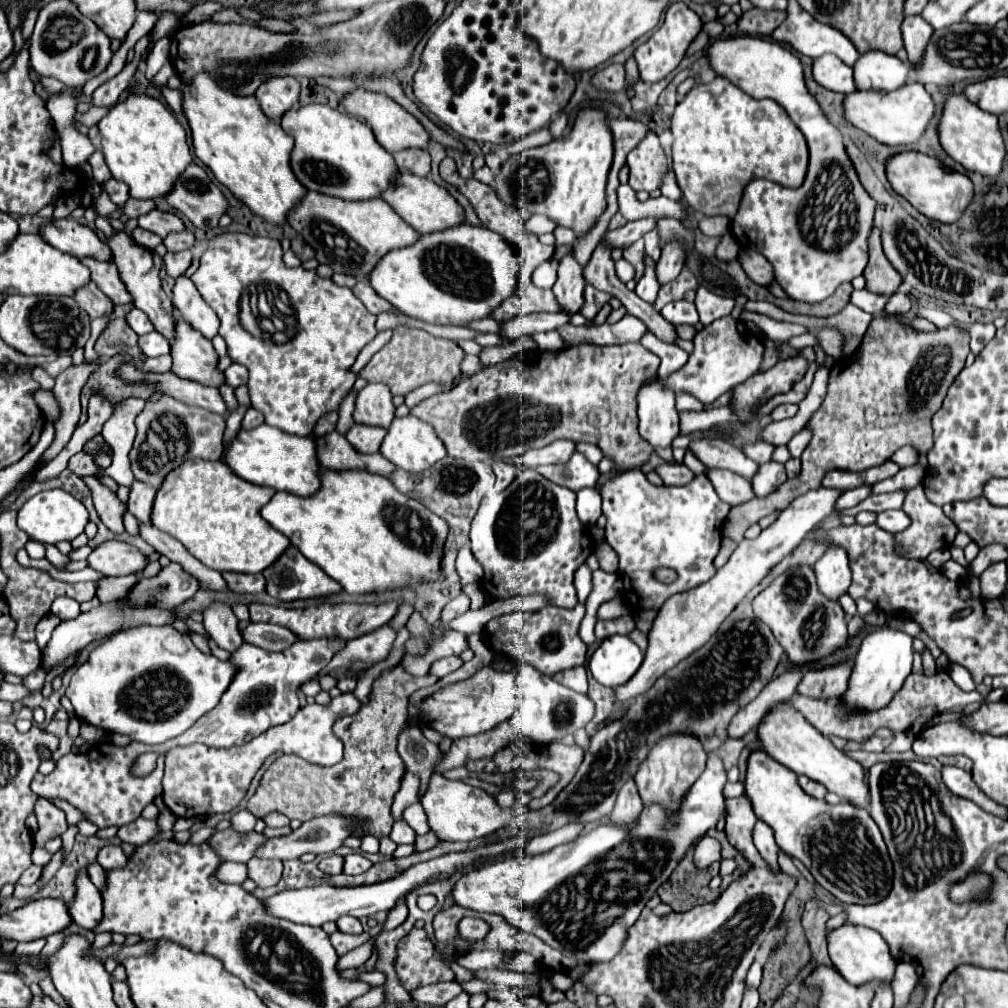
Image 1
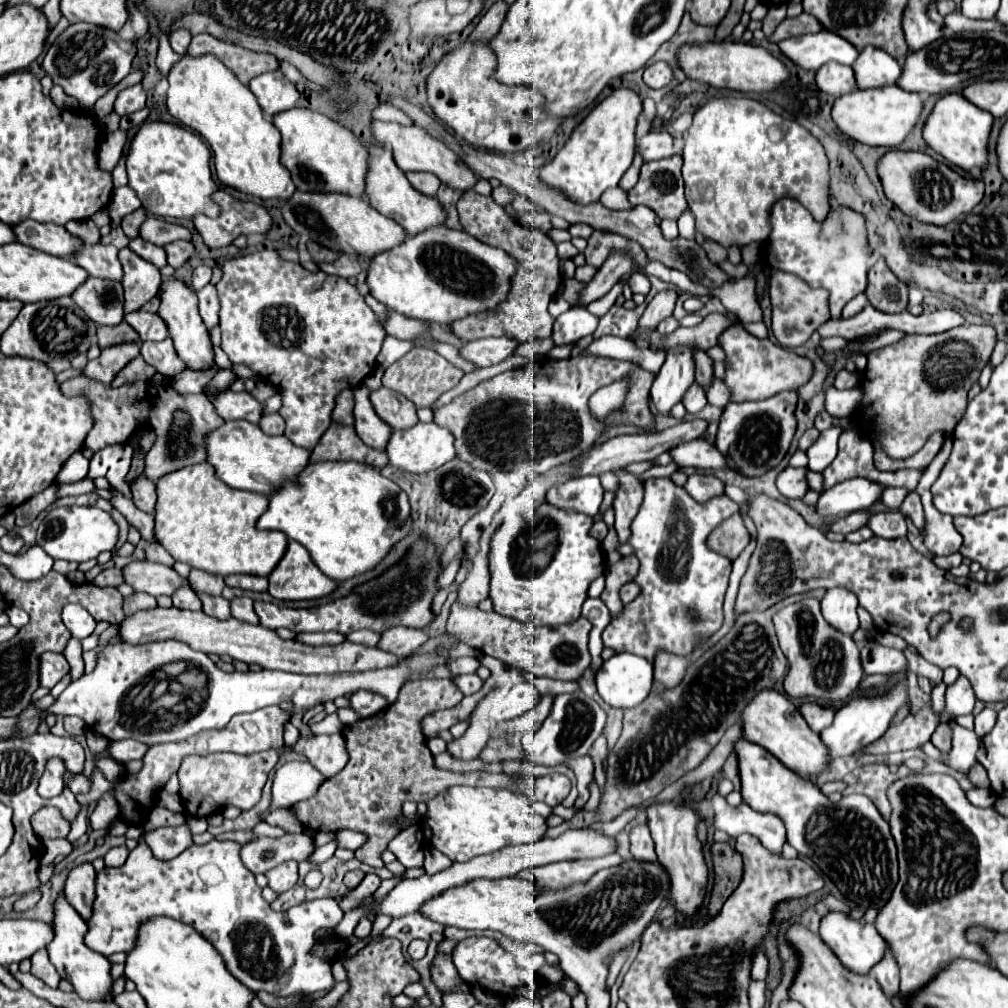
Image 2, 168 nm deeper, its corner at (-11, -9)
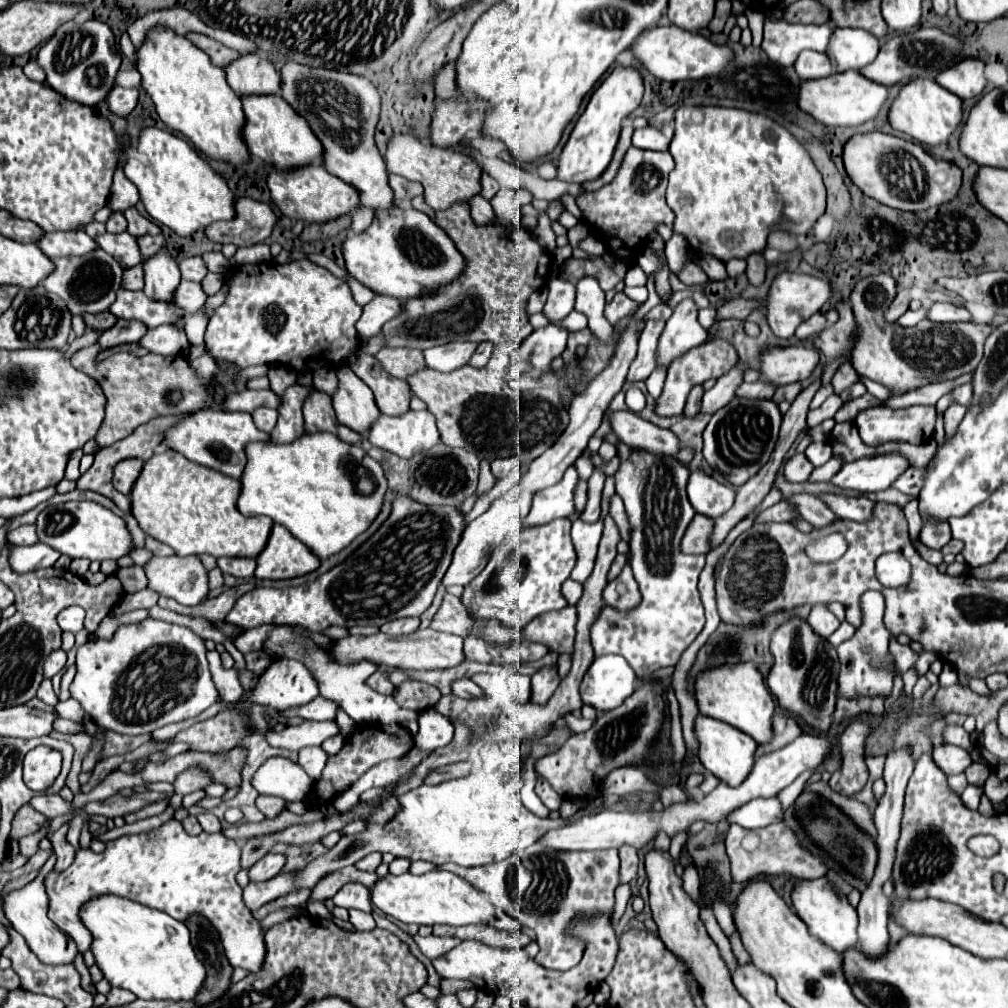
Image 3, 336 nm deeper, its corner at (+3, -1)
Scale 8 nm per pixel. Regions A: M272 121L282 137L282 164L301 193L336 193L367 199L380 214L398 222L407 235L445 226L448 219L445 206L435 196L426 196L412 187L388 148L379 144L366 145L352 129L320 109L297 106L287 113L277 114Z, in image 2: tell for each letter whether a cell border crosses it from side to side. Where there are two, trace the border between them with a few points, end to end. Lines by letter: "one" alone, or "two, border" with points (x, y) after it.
A: two, border (367, 145), (371, 155), (366, 174), (365, 190), (367, 198)

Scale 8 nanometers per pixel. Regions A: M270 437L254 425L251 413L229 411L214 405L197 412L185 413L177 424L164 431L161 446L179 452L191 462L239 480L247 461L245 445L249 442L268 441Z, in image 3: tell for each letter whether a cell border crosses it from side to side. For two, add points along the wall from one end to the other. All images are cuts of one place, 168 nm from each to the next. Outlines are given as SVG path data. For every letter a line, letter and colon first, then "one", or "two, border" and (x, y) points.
A: one

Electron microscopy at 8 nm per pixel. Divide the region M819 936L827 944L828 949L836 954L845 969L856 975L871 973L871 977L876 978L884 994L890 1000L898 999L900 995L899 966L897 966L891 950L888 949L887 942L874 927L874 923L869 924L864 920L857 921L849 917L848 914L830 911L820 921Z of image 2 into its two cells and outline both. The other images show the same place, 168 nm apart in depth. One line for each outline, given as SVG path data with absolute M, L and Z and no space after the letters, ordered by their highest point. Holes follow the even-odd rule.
M833 912L823 916L819 926L819 936L828 949L832 950L836 957L845 969L856 975L866 975L871 973L872 968L883 961L886 950L888 949L887 942L880 936L878 930L874 927L874 923L868 923L864 920L857 921L849 917L848 914L841 912Z
M887 949L883 961L872 968L871 977L876 978L884 994L890 1000L896 1001L898 999L900 995L899 966L897 966L891 950Z

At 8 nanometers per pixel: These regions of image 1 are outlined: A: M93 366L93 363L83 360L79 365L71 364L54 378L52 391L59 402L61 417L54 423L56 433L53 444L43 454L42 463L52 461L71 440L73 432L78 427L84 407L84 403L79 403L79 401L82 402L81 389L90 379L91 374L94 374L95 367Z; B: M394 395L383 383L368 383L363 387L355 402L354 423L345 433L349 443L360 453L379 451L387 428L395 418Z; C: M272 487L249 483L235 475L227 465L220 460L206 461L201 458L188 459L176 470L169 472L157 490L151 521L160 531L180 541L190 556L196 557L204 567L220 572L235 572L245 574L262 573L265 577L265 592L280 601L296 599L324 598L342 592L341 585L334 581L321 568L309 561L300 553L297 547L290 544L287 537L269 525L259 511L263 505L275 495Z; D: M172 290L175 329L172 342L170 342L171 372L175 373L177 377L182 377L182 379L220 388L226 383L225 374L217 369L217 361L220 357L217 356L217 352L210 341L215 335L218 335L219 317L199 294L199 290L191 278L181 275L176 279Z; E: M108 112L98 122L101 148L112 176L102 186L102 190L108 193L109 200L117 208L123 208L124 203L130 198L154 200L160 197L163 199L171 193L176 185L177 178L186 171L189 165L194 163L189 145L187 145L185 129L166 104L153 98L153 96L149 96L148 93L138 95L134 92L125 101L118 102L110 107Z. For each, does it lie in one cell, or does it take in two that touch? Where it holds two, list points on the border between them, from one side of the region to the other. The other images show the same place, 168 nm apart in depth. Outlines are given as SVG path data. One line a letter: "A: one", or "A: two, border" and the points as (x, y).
A: one
B: two, border (354, 422), (370, 425), (386, 428)
C: two, border (290, 544), (276, 559), (261, 572)
D: two, border (174, 309), (191, 324), (209, 340)
E: two, border (111, 178), (121, 181), (128, 189), (130, 197)

